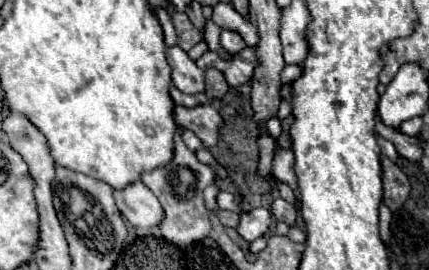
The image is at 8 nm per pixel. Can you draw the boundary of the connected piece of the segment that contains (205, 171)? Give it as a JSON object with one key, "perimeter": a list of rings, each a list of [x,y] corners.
{"perimeter":[[[175,133],[175,151],[173,151],[171,163],[141,175],[141,181],[145,183],[145,187],[149,187],[153,195],[157,195],[165,211],[165,217],[159,223],[159,231],[163,239],[171,243],[193,243],[209,235],[211,225],[209,225],[209,211],[205,209],[205,203],[203,203],[203,189],[211,185],[213,179],[215,179],[213,169],[205,167],[205,163],[201,163],[197,155],[185,147],[185,143],[181,141],[181,135]]]}

